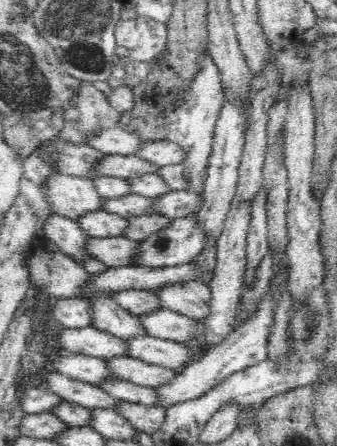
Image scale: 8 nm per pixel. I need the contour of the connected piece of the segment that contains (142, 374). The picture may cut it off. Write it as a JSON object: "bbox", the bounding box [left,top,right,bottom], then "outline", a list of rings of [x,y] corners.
{"bbox":[104,356,179,388],"outline":[[[115,356],[104,360],[110,373],[114,373],[120,380],[130,381],[141,385],[141,387],[156,388],[159,384],[169,383],[176,376],[176,373],[179,372],[179,369],[171,369],[162,365],[151,365],[131,356]]]}

